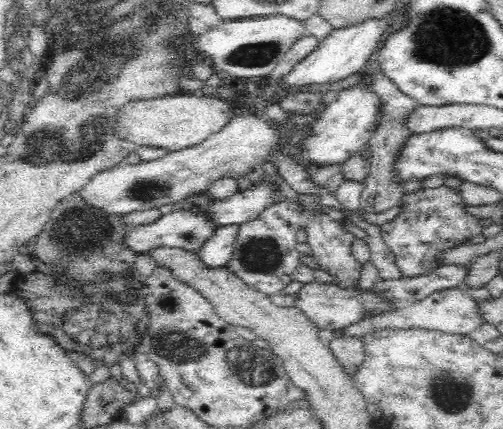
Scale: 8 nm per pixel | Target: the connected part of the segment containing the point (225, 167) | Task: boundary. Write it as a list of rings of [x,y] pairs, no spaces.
[[[254,113],[235,114],[218,133],[198,145],[168,152],[160,159],[138,164],[123,162],[96,173],[79,191],[85,202],[117,216],[174,205],[187,196],[201,193],[220,177],[246,176],[262,164],[276,147],[279,133]]]

